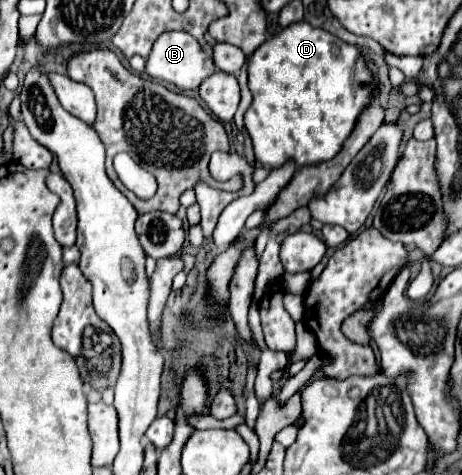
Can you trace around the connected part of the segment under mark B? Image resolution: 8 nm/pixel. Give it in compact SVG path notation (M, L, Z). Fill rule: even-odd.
M165 32L163 36L159 36L155 40L151 56L145 64L145 72L155 80L171 82L179 90L197 90L199 84L215 72L215 64L211 60L211 56L205 54L205 50L197 42L197 38L193 38L191 34L187 34L187 32Z

